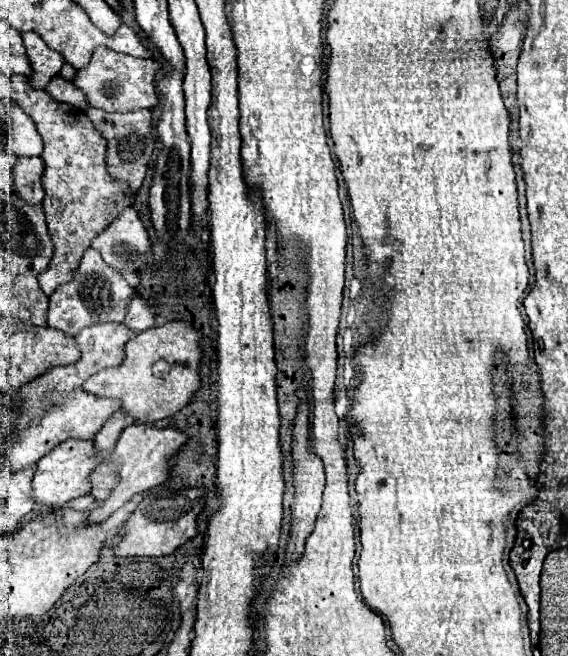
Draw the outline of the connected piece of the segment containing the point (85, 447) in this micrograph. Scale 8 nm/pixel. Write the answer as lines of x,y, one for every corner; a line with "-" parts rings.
64,441
56,445
50,453
46,453
36,463
36,473
32,479
32,499
38,505
48,507
62,507
66,501
76,499
78,495
86,495
88,485
88,473
100,463
98,453
92,453
92,441

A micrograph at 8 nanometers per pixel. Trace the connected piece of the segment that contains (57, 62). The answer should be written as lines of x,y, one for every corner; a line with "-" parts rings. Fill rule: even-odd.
22,33
24,39
24,47
26,47
26,55
28,61
32,65
32,73
28,77
28,81
52,81
52,77
58,75
60,67
64,65
64,59
58,51
50,49
40,35
36,33

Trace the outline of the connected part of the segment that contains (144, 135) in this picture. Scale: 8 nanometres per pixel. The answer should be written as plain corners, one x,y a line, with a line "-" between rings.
88,107
84,111
92,125
102,133
102,137
108,141
106,145
106,171
110,177
128,183
128,189
136,193
144,181
144,175
148,171
148,163
154,151
156,143
156,131
152,135
152,115
146,109
132,111
132,113
108,113
96,107

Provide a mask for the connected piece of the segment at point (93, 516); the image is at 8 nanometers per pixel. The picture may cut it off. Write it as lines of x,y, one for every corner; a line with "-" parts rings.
128,425
108,463
118,471
118,481
116,481
116,487
110,491
110,497
102,503
98,503
90,513
88,513
88,523
102,523
104,519
108,519
116,509
120,509
126,501
130,501
130,497
134,493
144,493
160,483
166,481
168,477
168,457
172,457
172,453
176,453
176,449
180,449
180,443
184,443
186,437
176,431
174,427
162,427
162,429
156,429
152,425

